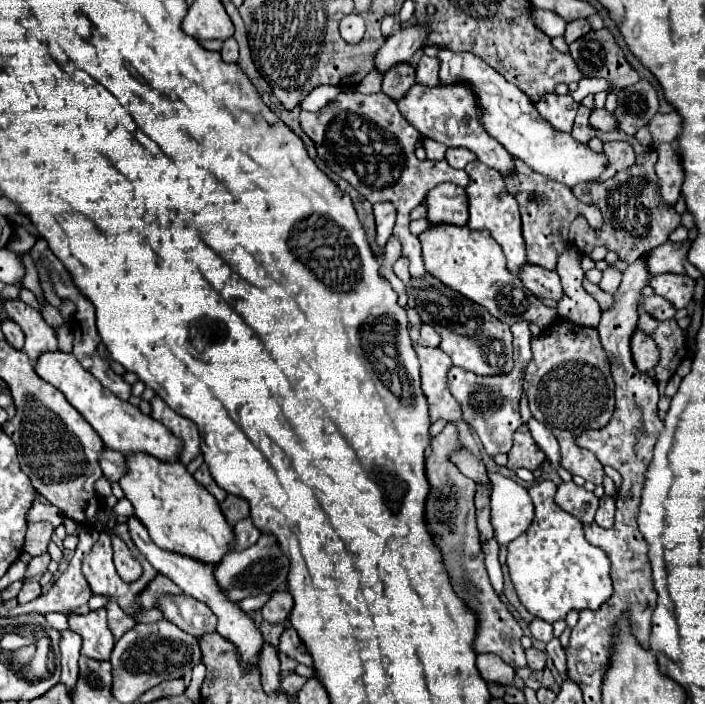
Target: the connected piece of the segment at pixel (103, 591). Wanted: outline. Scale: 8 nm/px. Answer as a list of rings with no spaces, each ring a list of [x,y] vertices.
[[[117,524],[115,528],[115,534],[117,536],[121,536],[123,540],[125,540],[125,544],[131,548],[131,554],[143,564],[143,576],[135,582],[135,584],[123,584],[123,580],[119,580],[119,574],[117,574],[117,570],[115,570],[115,564],[113,564],[113,548],[111,548],[111,538],[109,538],[109,534],[107,532],[101,532],[99,534],[99,540],[93,544],[93,548],[91,548],[91,552],[85,556],[85,560],[83,560],[83,574],[85,574],[85,578],[87,578],[87,582],[89,582],[89,586],[91,586],[91,590],[93,590],[93,594],[101,594],[101,596],[109,596],[111,600],[115,600],[117,604],[119,604],[119,608],[123,608],[123,612],[125,614],[129,614],[129,616],[135,616],[135,612],[139,612],[141,610],[141,606],[139,606],[139,602],[137,602],[137,596],[147,588],[147,584],[157,576],[157,570],[147,562],[147,558],[137,550],[137,546],[133,544],[133,540],[131,540],[131,534],[129,534],[129,528],[127,528],[127,524]]]

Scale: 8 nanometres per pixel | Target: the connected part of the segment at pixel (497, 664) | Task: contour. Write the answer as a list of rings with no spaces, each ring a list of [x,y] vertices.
[[[479,654],[477,656],[477,668],[479,676],[487,678],[487,682],[497,682],[497,684],[511,684],[515,678],[515,672],[511,666],[507,666],[499,656],[491,654]]]

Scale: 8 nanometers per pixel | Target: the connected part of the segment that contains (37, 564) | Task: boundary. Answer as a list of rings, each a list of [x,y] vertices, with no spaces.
[[[46,552],[40,556],[35,556],[31,559],[28,565],[24,580],[32,579],[36,576],[42,575],[48,570],[48,565],[51,561],[51,557]]]

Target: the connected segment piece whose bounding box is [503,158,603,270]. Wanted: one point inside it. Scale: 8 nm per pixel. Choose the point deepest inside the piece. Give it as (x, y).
(547, 208)

